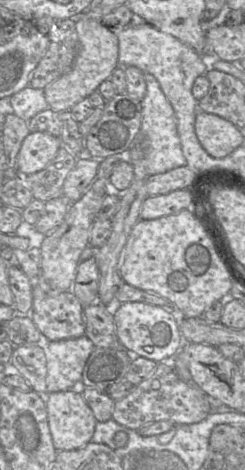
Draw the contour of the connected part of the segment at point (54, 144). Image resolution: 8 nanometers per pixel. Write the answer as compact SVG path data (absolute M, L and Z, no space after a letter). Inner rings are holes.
M30 132L17 155L17 171L21 176L28 176L45 169L61 146L60 137L46 132Z

